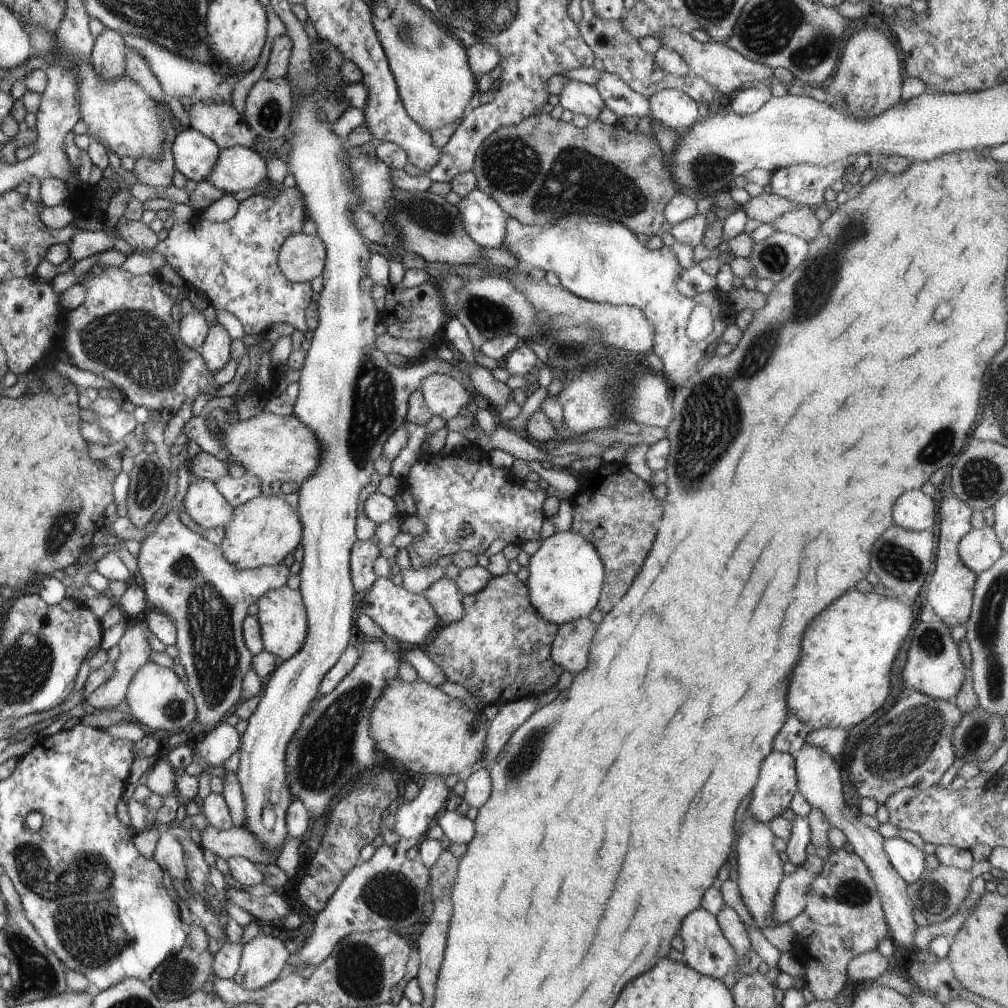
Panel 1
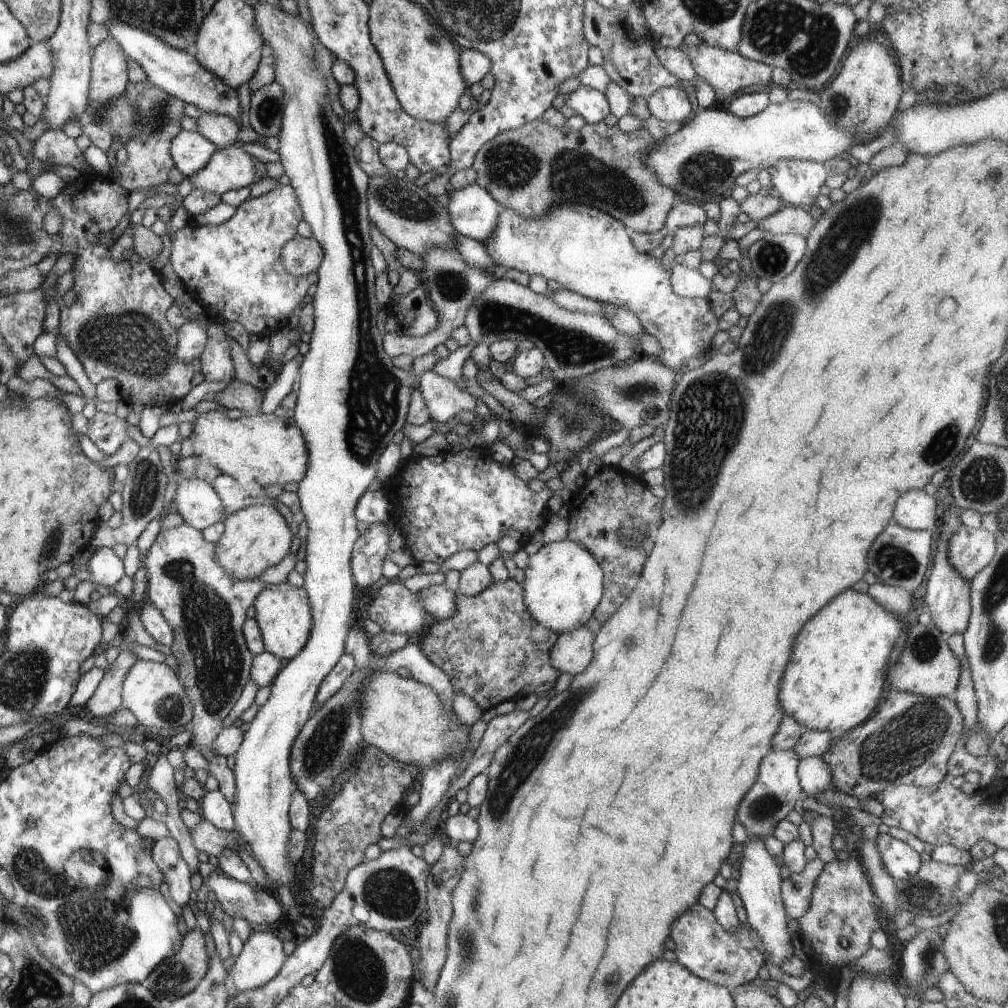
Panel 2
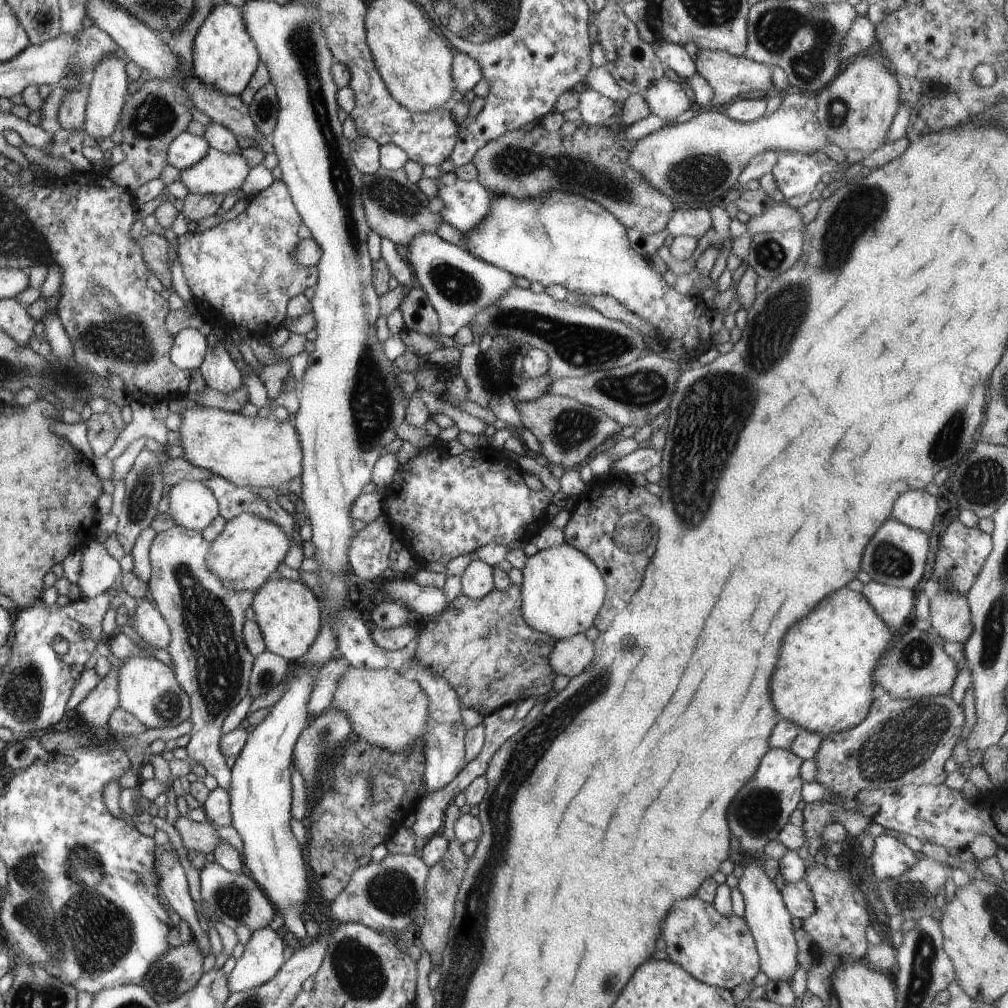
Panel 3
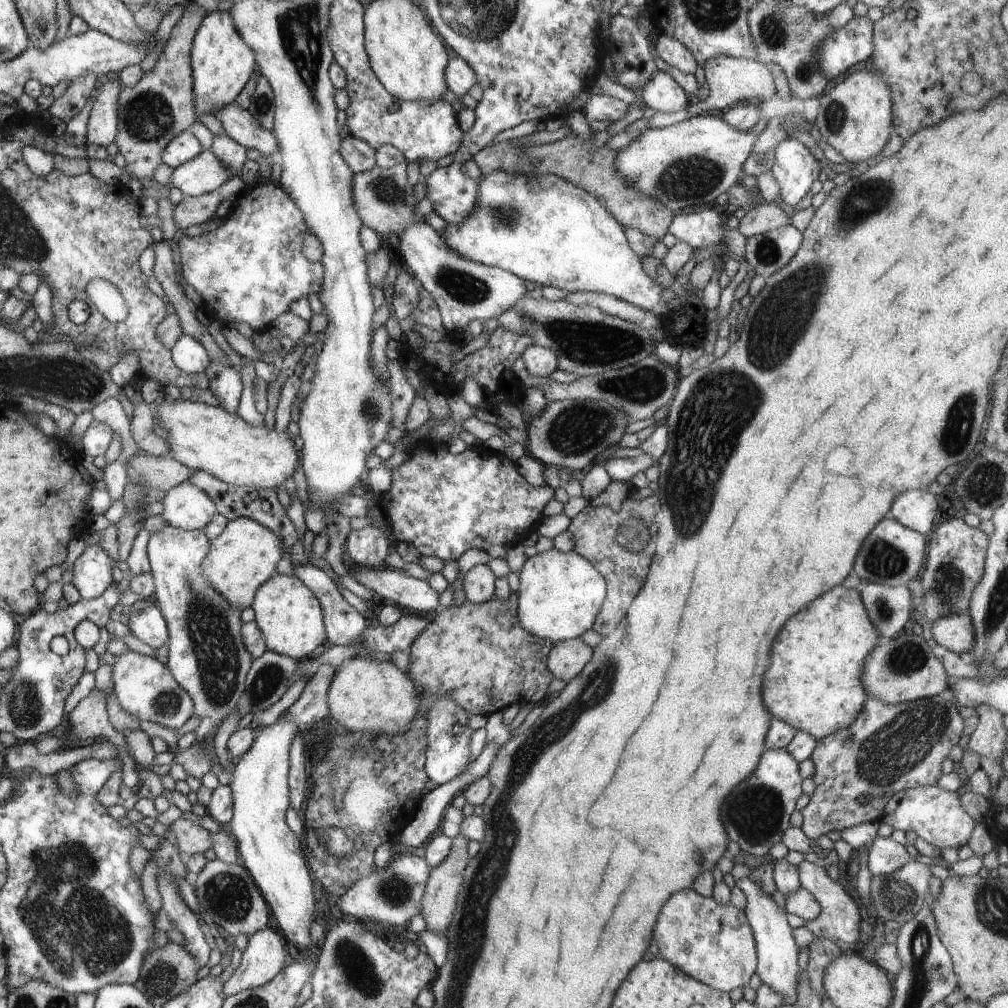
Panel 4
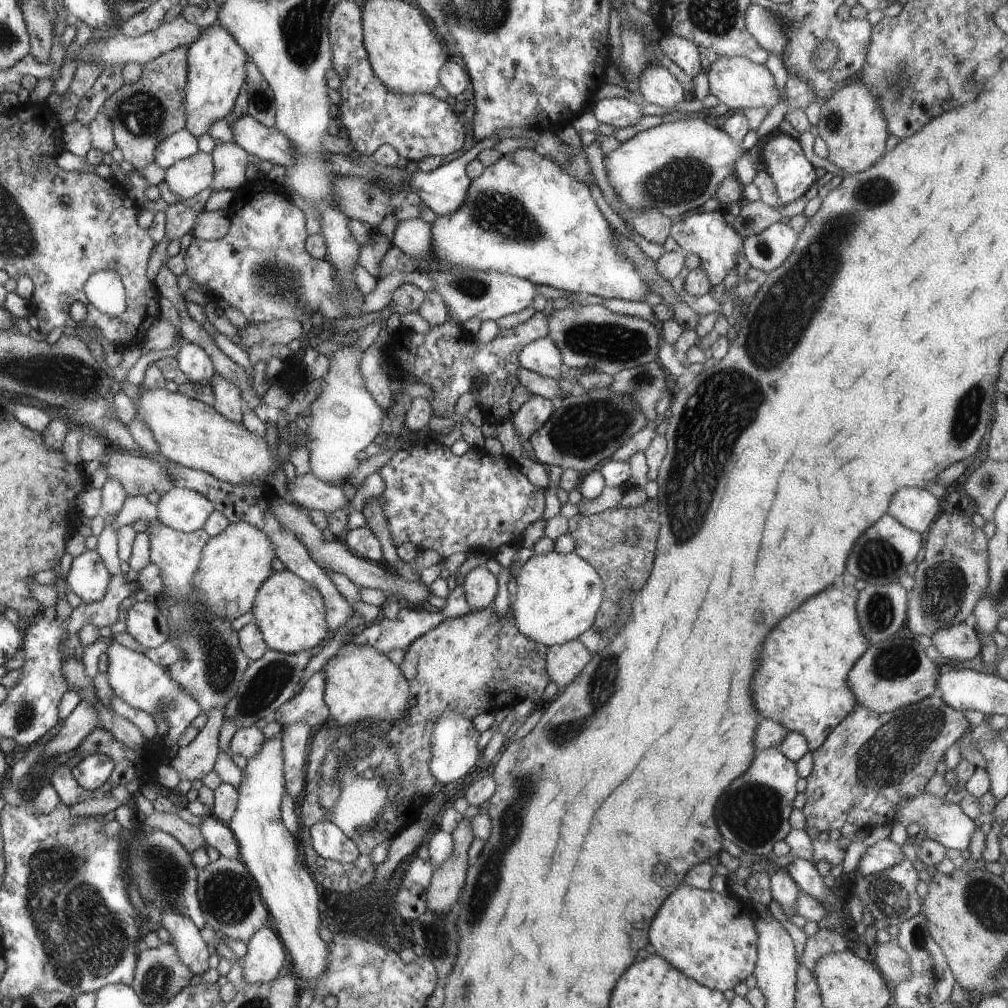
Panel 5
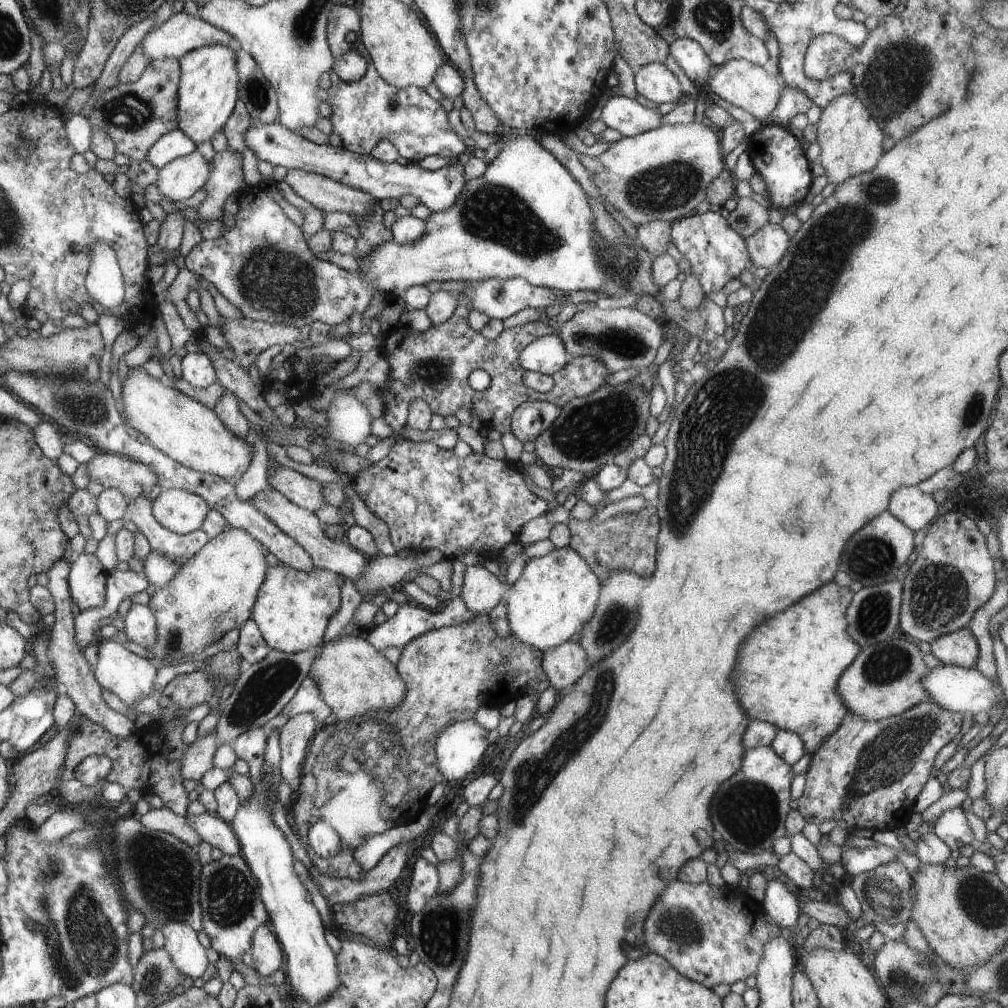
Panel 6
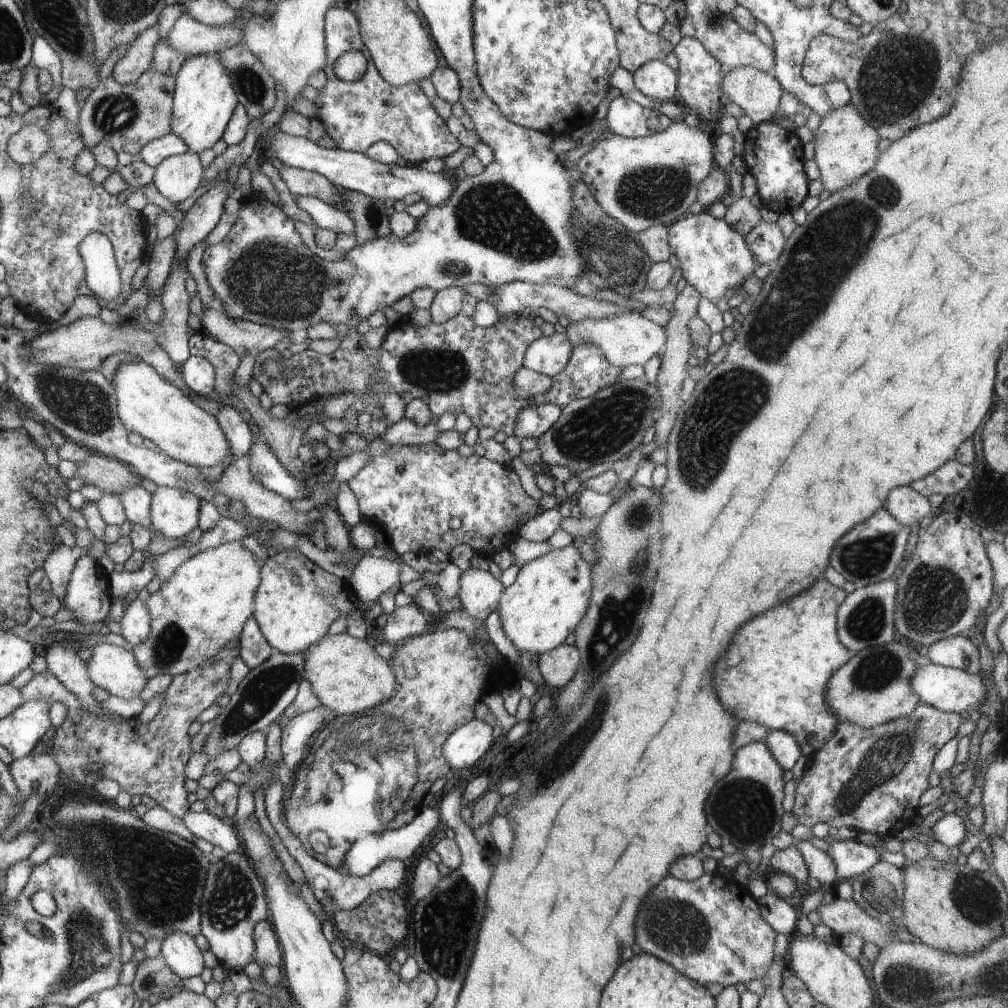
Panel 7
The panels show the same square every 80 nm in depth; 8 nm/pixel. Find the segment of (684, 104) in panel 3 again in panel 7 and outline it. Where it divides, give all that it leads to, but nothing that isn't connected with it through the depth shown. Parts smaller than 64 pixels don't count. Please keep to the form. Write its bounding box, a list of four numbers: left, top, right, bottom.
[633,61,678,102]

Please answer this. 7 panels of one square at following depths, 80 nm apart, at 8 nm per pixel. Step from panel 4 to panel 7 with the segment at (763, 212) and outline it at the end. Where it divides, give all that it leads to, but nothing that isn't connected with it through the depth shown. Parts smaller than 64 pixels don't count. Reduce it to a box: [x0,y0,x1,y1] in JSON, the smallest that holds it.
[723,198,763,236]

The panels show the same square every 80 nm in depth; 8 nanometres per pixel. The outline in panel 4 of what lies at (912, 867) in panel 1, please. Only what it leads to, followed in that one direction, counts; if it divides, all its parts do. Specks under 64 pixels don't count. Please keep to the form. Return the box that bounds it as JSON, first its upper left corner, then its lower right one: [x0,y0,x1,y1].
[868,836,911,876]

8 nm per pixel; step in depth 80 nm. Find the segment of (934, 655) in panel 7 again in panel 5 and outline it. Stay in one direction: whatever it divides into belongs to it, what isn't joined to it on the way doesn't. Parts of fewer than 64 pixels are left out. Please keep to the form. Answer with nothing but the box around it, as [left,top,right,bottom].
[931,621,983,662]

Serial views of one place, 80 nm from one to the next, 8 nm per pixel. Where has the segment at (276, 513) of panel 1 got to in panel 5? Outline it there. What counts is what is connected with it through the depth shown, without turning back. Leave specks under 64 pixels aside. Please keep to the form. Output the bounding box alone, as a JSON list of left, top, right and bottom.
[194,522,277,623]

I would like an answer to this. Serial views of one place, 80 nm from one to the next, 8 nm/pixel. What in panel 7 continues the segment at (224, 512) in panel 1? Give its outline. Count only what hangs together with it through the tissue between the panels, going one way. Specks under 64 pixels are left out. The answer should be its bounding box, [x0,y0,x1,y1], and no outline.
[152,487,201,538]

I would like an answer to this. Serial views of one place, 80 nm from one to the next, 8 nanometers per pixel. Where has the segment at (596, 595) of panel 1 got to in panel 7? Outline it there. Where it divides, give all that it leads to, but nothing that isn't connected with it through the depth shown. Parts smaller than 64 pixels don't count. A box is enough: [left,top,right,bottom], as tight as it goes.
[498,546,592,655]

